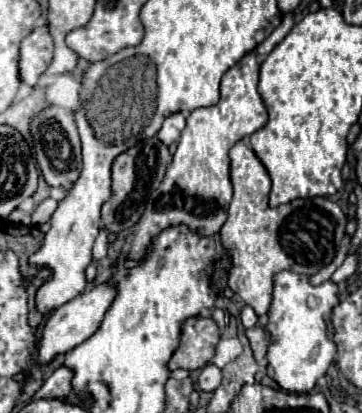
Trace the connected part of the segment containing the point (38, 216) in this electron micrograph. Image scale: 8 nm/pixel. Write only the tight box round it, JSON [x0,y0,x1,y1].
[32,198,58,226]

